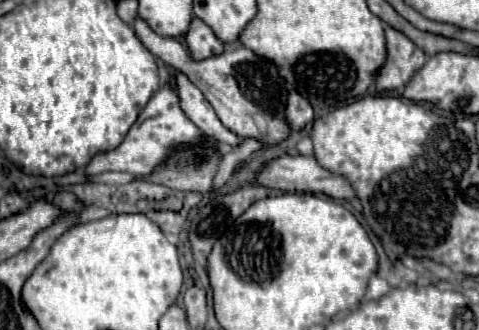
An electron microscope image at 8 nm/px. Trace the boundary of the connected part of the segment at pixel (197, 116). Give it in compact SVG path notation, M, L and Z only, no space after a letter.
M177 74L175 78L177 82L177 92L181 98L181 106L183 112L209 136L213 136L219 142L225 142L229 146L239 146L241 138L231 132L229 128L225 128L219 120L219 116L215 114L213 106L207 102L207 98L203 96L203 92L185 76L185 74Z

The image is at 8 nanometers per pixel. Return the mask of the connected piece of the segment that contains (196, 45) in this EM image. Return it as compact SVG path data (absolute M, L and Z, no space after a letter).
M199 18L191 20L191 26L185 34L185 42L193 60L205 60L217 54L223 54L223 42L215 36L215 32Z

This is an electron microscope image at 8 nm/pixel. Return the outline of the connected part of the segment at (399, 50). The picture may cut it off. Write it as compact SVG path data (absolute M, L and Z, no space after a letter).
M385 24L387 58L385 64L375 72L377 92L391 92L413 78L413 74L423 66L427 56L419 50L407 36Z

